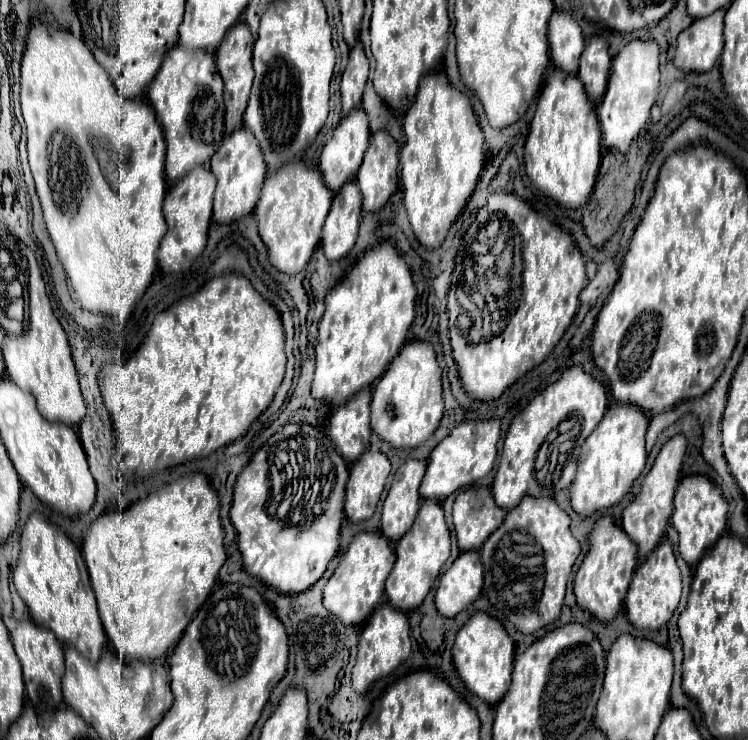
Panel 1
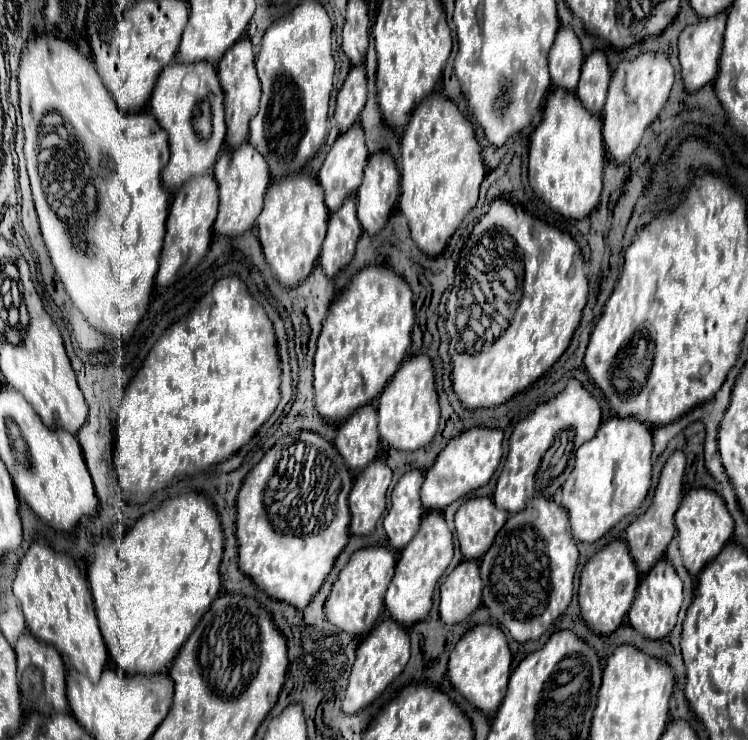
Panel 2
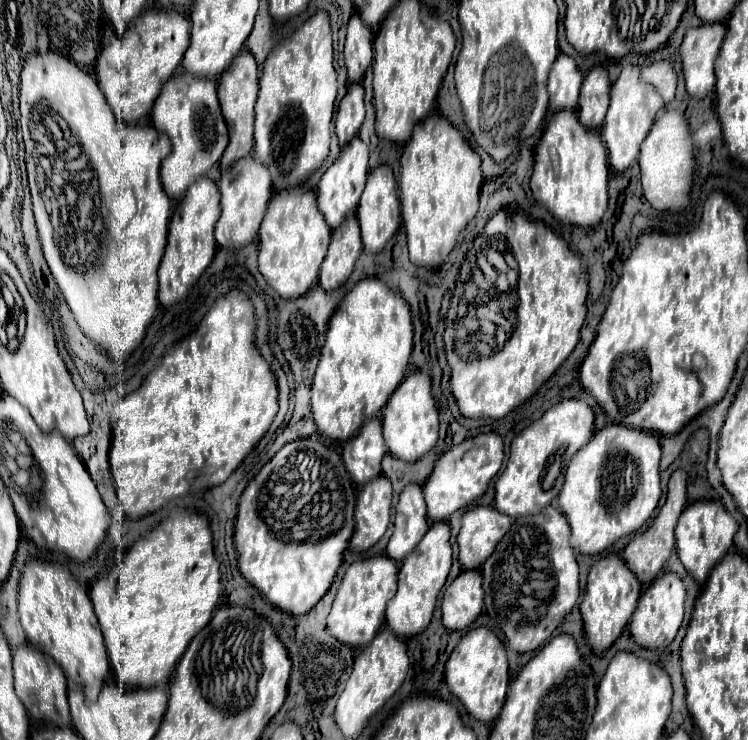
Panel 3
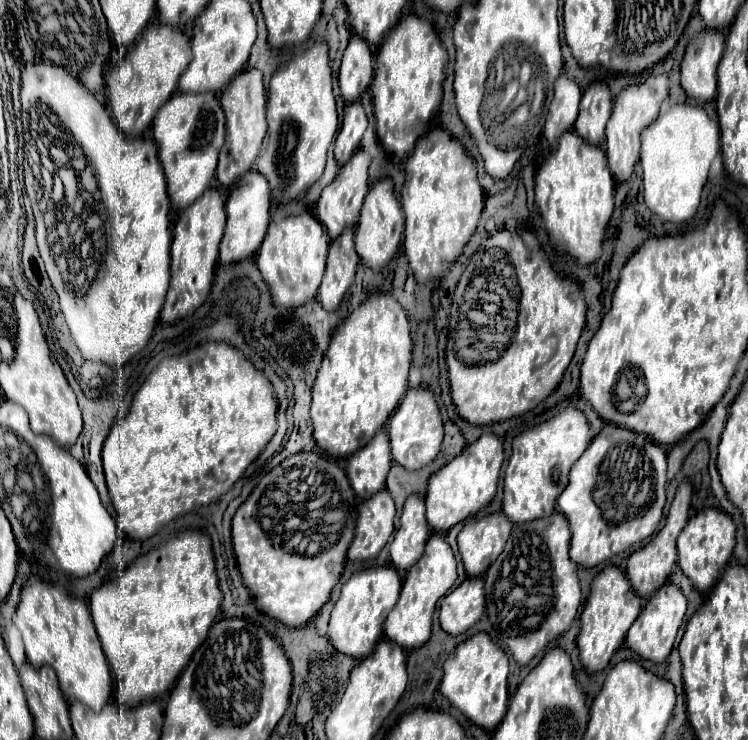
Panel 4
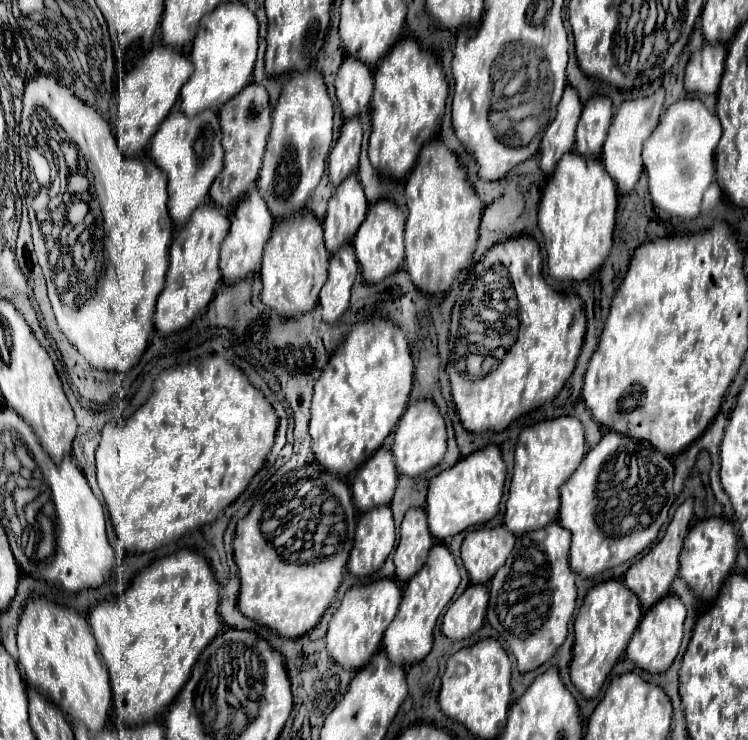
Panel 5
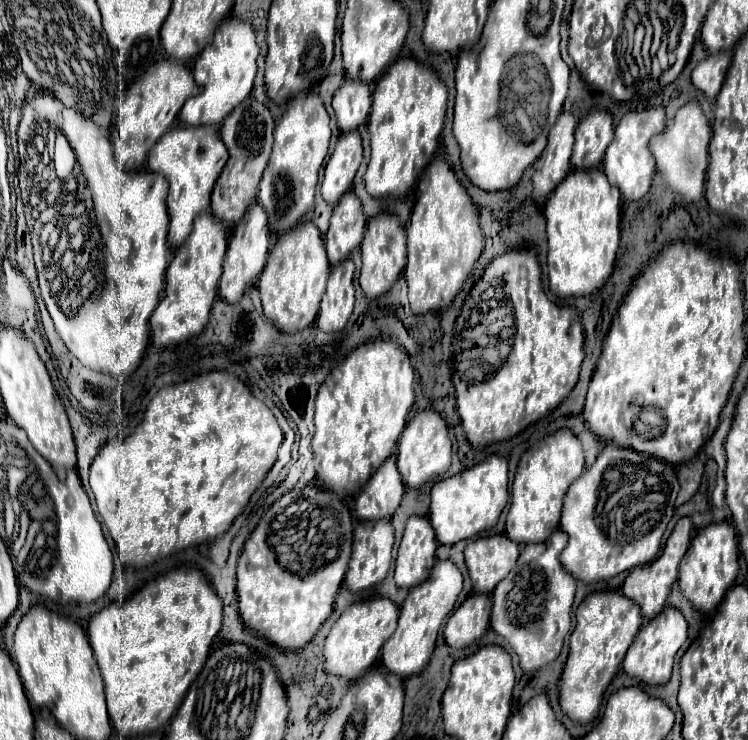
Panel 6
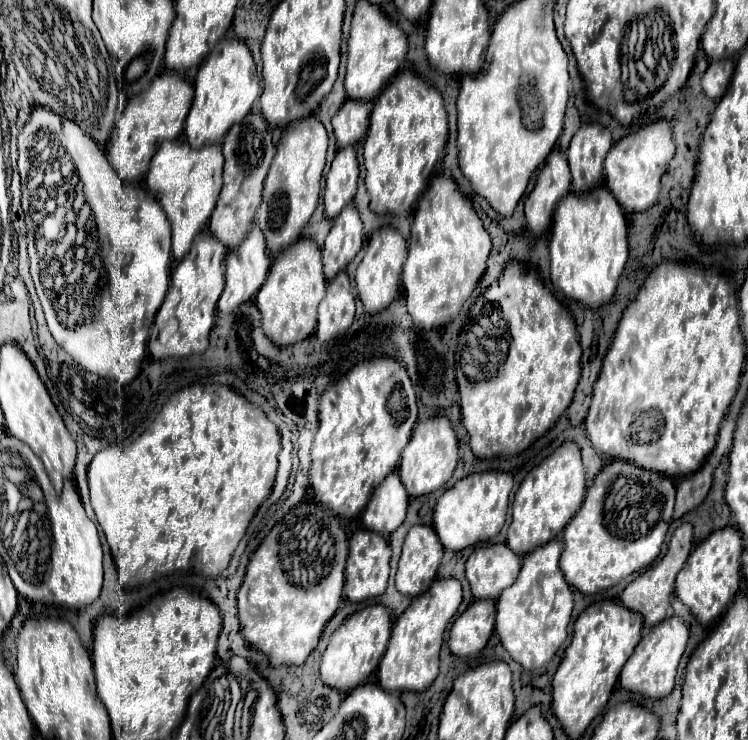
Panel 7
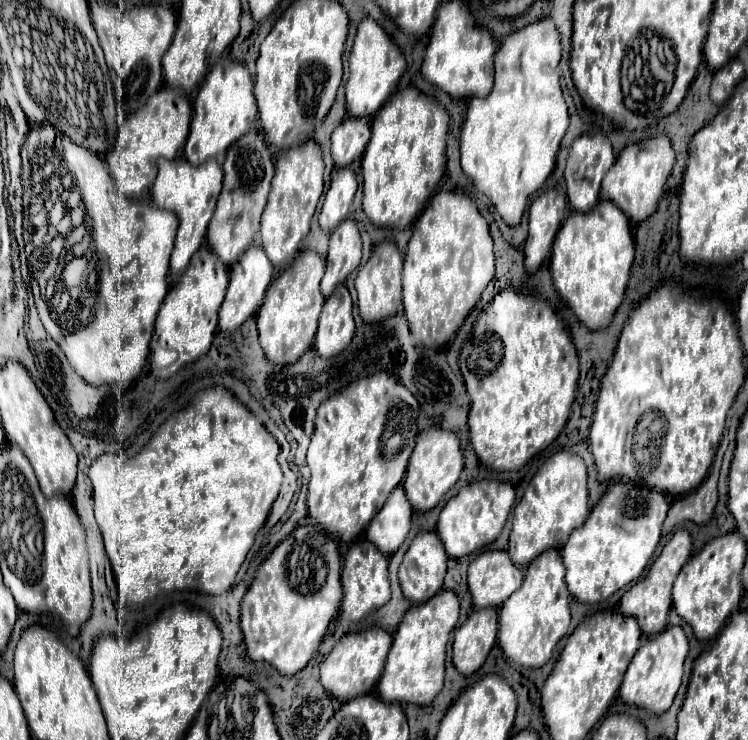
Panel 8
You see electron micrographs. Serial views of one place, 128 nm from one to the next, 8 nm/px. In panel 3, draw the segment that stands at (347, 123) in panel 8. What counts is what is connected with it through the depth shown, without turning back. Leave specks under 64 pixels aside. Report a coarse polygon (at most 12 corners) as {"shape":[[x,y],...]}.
{"shape":[[352,14],[344,44],[348,82],[372,62],[372,30]]}

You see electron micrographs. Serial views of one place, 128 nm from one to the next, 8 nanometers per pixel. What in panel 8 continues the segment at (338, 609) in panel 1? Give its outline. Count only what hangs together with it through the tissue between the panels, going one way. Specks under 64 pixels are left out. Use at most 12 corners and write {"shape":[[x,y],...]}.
{"shape":[[380,626],[344,634],[320,664],[340,702],[370,692],[392,634]]}

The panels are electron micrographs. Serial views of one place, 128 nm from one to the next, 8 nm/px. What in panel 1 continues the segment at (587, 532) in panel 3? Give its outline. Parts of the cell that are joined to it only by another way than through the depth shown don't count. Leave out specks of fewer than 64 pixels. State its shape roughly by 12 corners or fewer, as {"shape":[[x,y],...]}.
{"shape":[[610,404],[582,444],[572,508],[618,504],[646,464],[648,416]]}

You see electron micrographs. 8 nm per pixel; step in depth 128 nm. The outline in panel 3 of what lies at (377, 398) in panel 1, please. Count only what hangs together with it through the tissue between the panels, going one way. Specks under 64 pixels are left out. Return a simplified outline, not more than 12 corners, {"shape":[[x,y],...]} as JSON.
{"shape":[[414,370],[382,410],[392,456],[414,462],[438,440],[428,372]]}

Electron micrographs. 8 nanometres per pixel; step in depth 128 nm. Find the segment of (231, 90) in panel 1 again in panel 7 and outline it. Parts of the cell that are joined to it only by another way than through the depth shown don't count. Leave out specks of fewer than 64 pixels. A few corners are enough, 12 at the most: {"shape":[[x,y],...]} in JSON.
{"shape":[[258,112],[224,136],[208,228],[236,248],[254,224],[276,146]]}

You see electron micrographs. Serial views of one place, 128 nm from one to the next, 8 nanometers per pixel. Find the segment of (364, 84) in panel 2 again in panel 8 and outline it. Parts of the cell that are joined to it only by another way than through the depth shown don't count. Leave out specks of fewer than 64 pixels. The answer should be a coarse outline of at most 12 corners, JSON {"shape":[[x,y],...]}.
{"shape":[[350,166],[334,168],[318,216],[332,232],[350,214],[356,174]]}

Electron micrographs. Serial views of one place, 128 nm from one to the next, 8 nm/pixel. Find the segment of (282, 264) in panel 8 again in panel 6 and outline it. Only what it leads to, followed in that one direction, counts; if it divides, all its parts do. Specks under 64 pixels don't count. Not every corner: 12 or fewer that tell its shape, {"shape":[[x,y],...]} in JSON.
{"shape":[[316,90],[288,100],[260,180],[272,232],[312,208],[330,144]]}

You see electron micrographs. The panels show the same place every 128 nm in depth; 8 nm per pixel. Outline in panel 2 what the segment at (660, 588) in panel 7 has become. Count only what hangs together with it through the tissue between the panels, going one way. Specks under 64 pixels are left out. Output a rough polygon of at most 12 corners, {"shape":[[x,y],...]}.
{"shape":[[684,452],[666,460],[652,504],[626,528],[644,574],[674,538]]}

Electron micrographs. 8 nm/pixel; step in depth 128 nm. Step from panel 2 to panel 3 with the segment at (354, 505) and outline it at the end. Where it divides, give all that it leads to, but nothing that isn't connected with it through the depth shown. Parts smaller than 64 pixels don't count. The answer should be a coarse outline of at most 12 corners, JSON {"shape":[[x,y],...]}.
{"shape":[[380,474],[356,498],[354,552],[376,544],[390,522],[392,486]]}

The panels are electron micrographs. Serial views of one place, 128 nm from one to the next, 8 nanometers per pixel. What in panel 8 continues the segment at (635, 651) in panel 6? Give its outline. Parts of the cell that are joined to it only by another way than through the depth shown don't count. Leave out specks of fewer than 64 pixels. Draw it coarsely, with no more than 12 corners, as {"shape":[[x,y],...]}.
{"shape":[[682,626],[646,638],[620,698],[666,712],[682,684]]}

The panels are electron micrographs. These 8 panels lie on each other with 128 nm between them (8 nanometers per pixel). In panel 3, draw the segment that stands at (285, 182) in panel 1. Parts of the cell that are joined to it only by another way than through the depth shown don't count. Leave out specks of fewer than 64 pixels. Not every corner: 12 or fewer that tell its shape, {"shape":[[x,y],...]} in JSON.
{"shape":[[276,192],[258,242],[282,298],[316,282],[330,244],[316,194]]}

